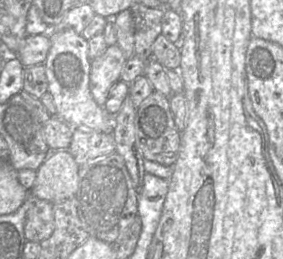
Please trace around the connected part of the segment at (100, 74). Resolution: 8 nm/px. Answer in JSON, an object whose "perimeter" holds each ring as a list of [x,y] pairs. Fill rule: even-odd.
{"perimeter":[[[110,45],[102,55],[91,60],[90,92],[100,107],[104,107],[111,87],[120,80],[126,59],[118,46]]]}

